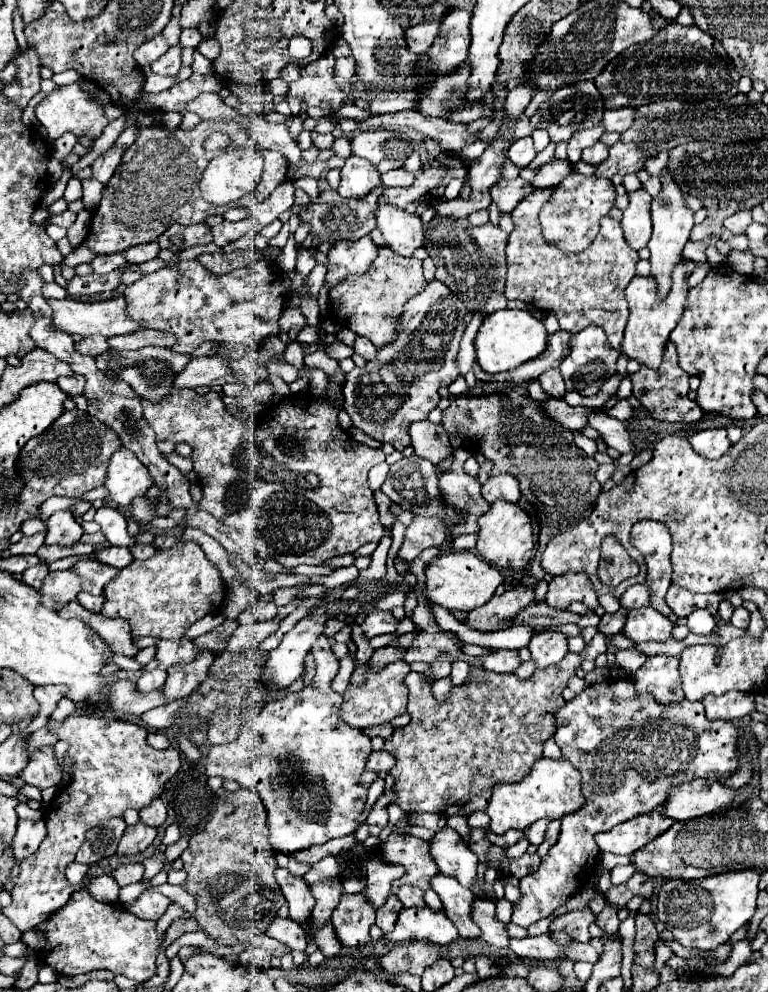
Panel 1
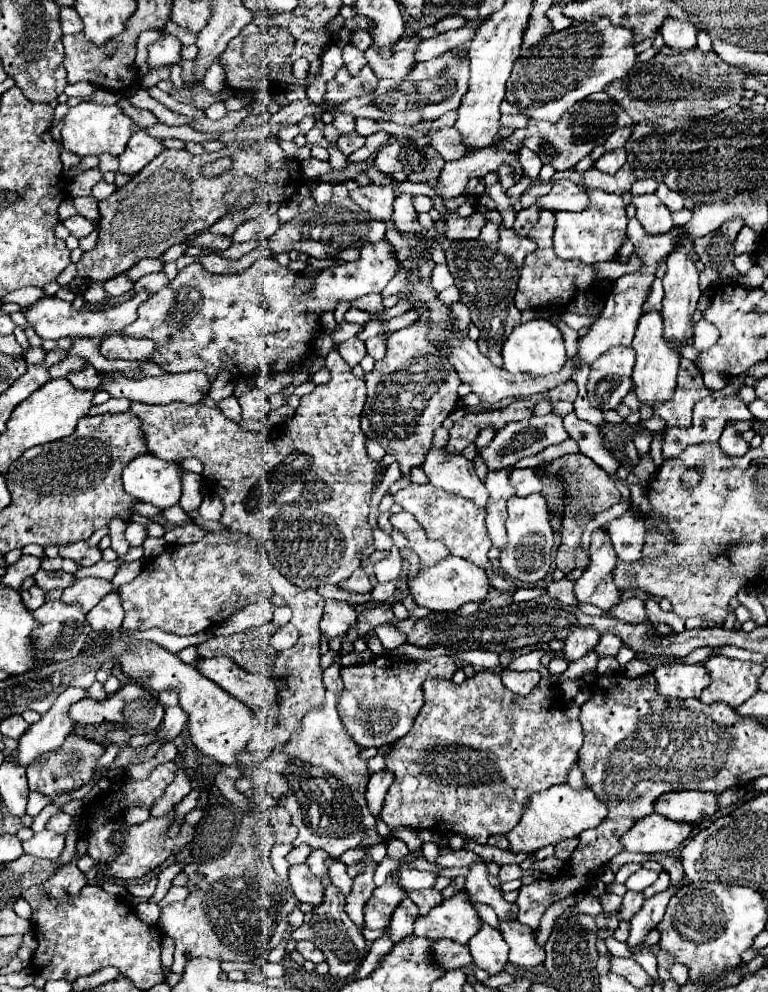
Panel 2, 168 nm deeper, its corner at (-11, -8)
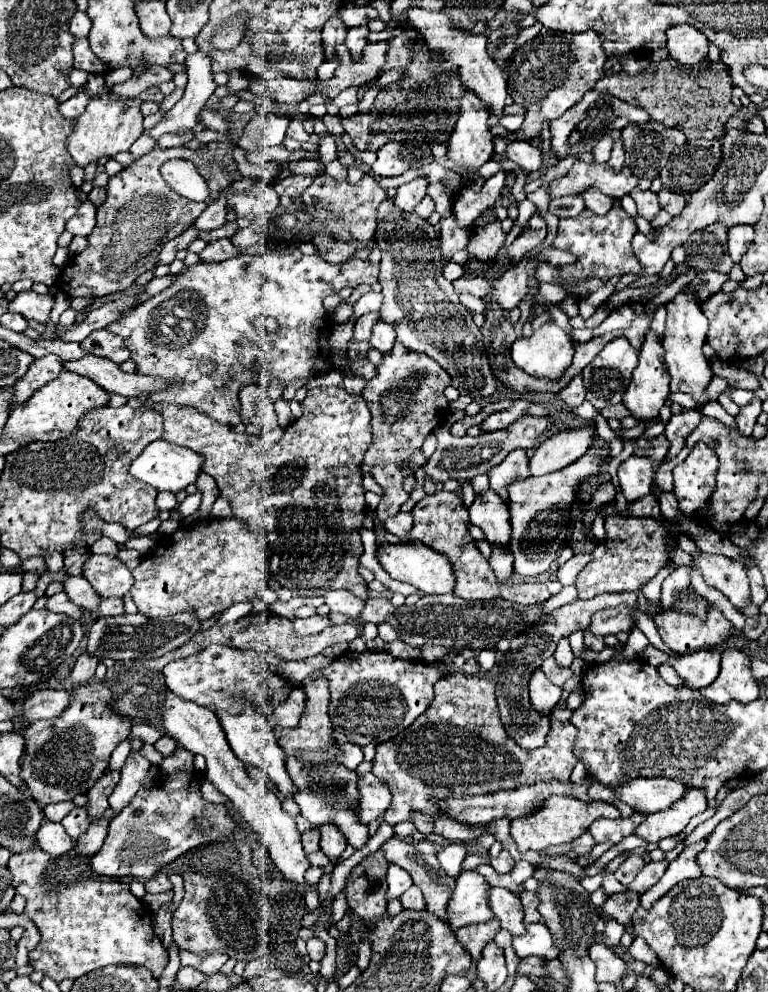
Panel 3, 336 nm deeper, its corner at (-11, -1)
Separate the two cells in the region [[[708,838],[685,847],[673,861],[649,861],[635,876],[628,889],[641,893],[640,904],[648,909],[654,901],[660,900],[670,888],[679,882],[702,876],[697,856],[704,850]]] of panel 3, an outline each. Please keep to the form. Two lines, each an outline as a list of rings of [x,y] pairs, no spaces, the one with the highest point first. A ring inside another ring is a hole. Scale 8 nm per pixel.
[[[703,838],[696,844],[690,844],[685,847],[683,852],[679,853],[676,860],[670,861],[669,867],[666,869],[665,874],[661,877],[658,884],[646,890],[640,898],[640,904],[648,909],[653,905],[654,901],[660,900],[670,888],[679,882],[696,879],[702,876],[702,871],[699,863],[697,863],[697,856],[704,850],[707,845],[708,838]]]
[[[667,859],[645,863],[644,868],[635,876],[628,889],[643,895],[646,890],[658,884],[669,867],[669,863]]]

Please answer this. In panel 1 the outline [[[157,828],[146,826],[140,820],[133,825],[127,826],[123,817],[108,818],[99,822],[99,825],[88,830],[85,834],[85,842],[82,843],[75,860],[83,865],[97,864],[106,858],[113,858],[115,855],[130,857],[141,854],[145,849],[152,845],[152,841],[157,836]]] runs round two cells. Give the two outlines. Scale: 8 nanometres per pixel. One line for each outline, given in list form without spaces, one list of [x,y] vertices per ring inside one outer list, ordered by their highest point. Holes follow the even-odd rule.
[[[123,817],[108,818],[99,825],[88,830],[85,842],[82,843],[75,860],[83,865],[97,864],[106,858],[113,858],[127,824]]]
[[[140,820],[133,825],[127,826],[120,843],[118,843],[116,855],[130,857],[141,854],[152,845],[152,841],[157,836],[156,830],[156,827],[146,826]]]

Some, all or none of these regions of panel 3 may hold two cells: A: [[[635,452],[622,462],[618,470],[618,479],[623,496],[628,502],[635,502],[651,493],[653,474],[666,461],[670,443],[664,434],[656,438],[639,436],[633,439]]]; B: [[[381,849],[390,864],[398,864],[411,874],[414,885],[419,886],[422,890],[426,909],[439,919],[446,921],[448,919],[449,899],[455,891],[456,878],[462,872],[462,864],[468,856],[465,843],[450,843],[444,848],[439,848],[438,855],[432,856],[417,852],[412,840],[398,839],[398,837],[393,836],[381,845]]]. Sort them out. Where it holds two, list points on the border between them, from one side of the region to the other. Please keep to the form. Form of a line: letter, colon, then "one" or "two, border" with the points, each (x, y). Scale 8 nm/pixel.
A: two, border (632, 456), (647, 458), (653, 464), (652, 470), (654, 472)
B: two, border (438, 855), (440, 867), (455, 879)

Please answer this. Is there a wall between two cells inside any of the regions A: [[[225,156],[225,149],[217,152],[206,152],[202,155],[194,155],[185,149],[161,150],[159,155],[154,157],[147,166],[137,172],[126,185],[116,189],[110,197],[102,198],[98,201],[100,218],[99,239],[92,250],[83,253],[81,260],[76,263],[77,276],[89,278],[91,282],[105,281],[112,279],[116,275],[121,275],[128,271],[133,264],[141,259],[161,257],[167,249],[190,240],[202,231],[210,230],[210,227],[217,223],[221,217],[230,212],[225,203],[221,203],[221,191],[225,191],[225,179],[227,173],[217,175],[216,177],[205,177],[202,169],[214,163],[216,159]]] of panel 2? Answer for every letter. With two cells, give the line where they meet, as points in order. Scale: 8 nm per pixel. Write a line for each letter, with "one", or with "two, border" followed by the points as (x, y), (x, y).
A: one

